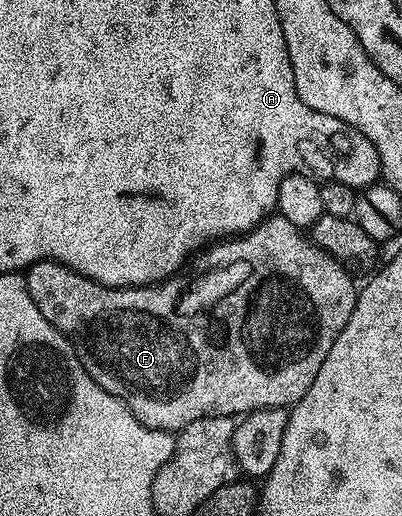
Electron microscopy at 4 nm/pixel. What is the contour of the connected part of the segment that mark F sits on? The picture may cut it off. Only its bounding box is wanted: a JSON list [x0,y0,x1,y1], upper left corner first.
[24,215,358,431]

